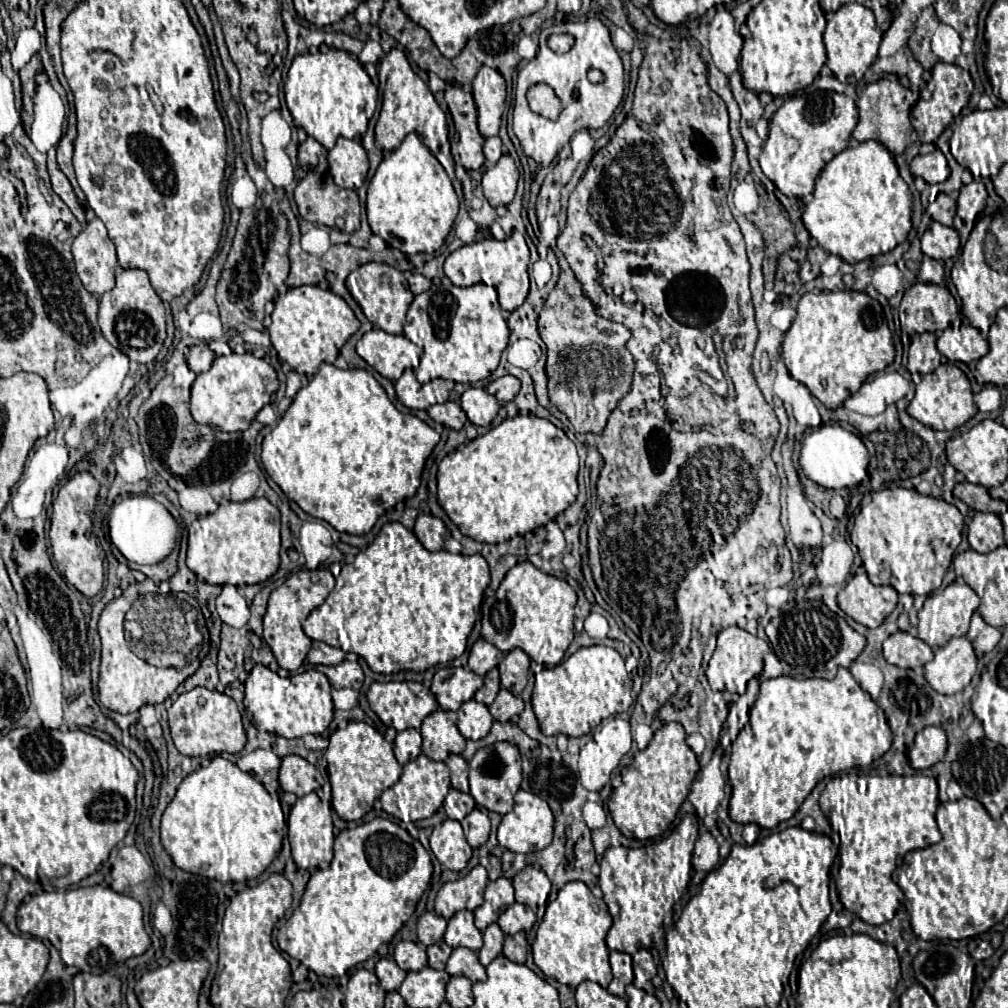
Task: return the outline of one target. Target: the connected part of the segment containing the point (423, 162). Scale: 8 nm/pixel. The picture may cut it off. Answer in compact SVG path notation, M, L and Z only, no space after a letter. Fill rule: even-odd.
M408 133L404 137L404 141L400 143L400 147L396 147L390 157L386 157L370 185L368 185L368 201L366 201L366 211L368 211L368 223L372 227L372 233L382 237L386 241L386 245L406 253L406 255L414 255L414 253L434 253L442 247L446 235L450 233L450 227L458 215L458 197L454 193L452 181L446 175L444 167L440 165L440 161L436 161L436 157L432 157L432 153L428 151L428 147L418 139L416 133Z

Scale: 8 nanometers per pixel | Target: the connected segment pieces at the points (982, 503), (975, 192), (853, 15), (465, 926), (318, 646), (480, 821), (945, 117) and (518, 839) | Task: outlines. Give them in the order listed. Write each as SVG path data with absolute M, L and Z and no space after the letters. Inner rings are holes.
M958 483L954 487L954 495L958 499L962 499L970 509L974 511L990 511L990 513L1004 513L1006 509L1006 503L1004 501L994 501L990 495L988 495L988 489L982 487L982 485L974 485L974 483Z
M970 183L960 189L958 197L958 217L964 223L974 223L976 217L986 207L986 187L982 183Z
M856 3L842 5L828 21L824 31L824 45L828 53L826 65L832 69L832 73L840 83L856 83L860 81L860 77L864 77L866 69L876 59L880 41L882 41L882 33L878 31L870 9L864 9L862 5L856 5Z
M460 911L448 921L448 929L444 933L444 941L452 947L468 947L472 951L480 951L482 933L474 925L472 911Z
M314 641L312 649L308 653L308 661L312 665L340 665L344 661L344 657L346 657L346 653L342 649L330 647L320 641Z
M474 809L468 817L464 817L462 829L464 829L466 841L472 849L482 847L488 841L488 835L490 835L490 819L488 819L486 813Z
M938 61L932 69L932 79L928 81L926 89L920 93L920 99L911 112L911 124L914 125L920 141L934 143L938 135L949 127L950 123L960 115L962 109L968 105L972 91L974 91L974 83L968 71L964 71L958 65Z
M518 791L514 809L498 825L498 843L512 853L532 853L552 843L554 815L544 799L534 793Z

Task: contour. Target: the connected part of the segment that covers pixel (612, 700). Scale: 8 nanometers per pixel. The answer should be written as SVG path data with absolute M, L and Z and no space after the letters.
M592 645L582 647L574 655L570 655L566 661L556 665L554 669L542 669L536 673L534 693L532 693L532 707L538 717L540 729L546 735L568 735L568 737L580 737L586 735L592 727L596 727L602 719L628 711L632 705L632 679L628 671L624 669L624 659L616 649L604 647L604 645Z

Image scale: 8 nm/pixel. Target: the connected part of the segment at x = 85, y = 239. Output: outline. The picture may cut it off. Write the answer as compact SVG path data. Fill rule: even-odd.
M100 219L88 221L86 229L74 239L72 255L76 263L76 273L94 297L102 297L116 285L116 249L110 241L106 227Z

